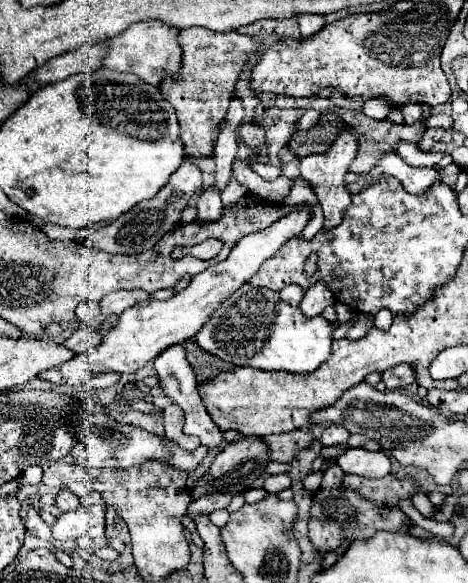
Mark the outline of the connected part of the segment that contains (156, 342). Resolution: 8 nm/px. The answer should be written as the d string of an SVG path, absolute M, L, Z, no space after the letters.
M304 203L302 207L284 215L282 219L272 223L270 227L242 237L238 241L238 245L230 251L226 261L220 261L220 263L208 267L204 273L194 275L186 289L182 289L180 293L176 293L174 297L170 297L166 301L156 301L150 297L148 301L140 301L140 303L128 307L120 315L120 323L102 339L102 343L96 349L90 349L88 353L82 353L82 355L74 355L70 361L62 363L54 369L48 369L48 371L40 373L38 377L46 379L54 385L80 385L84 379L88 379L90 375L98 375L98 373L108 373L108 371L136 373L166 347L176 345L176 343L184 343L186 339L194 337L206 325L206 321L214 315L214 311L236 289L240 289L246 281L250 281L258 273L258 269L264 261L272 259L286 245L288 239L302 233L302 229L308 225L310 219L312 219L312 207L308 203Z

